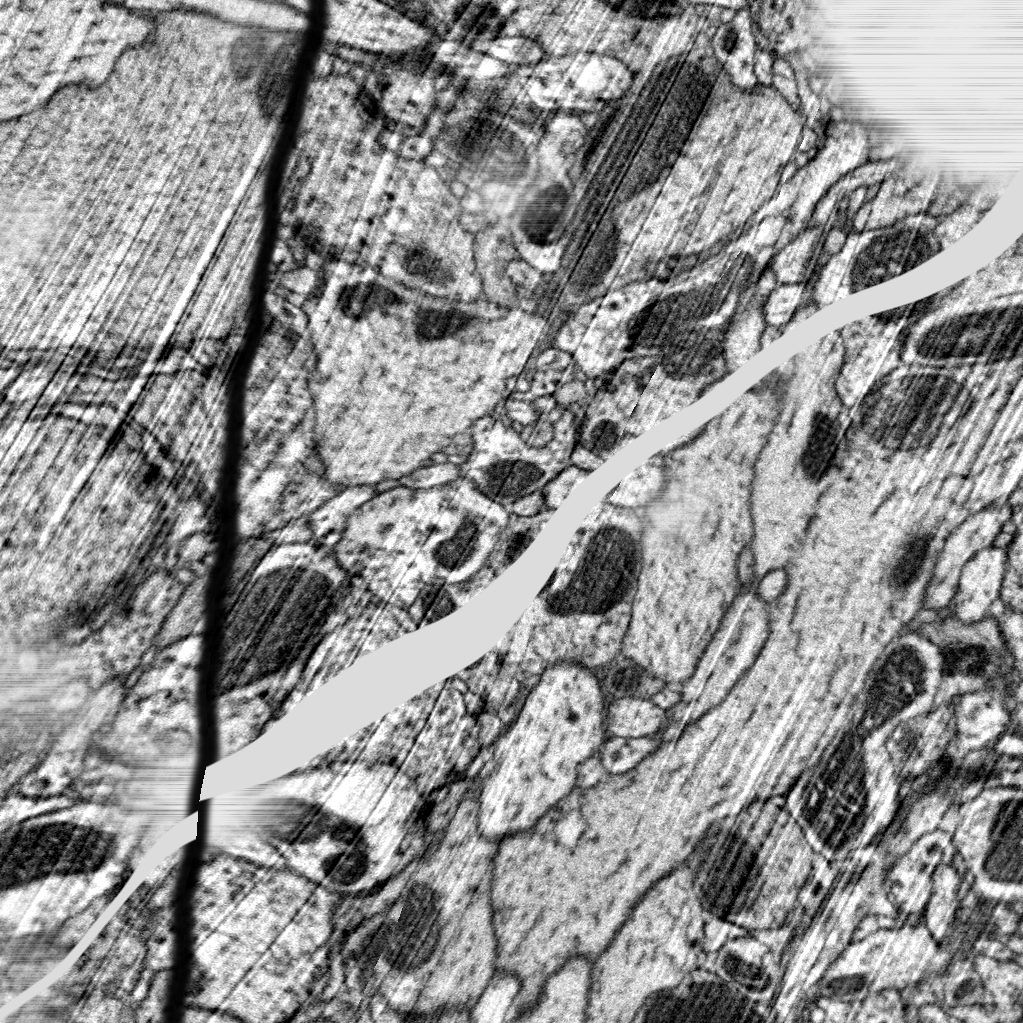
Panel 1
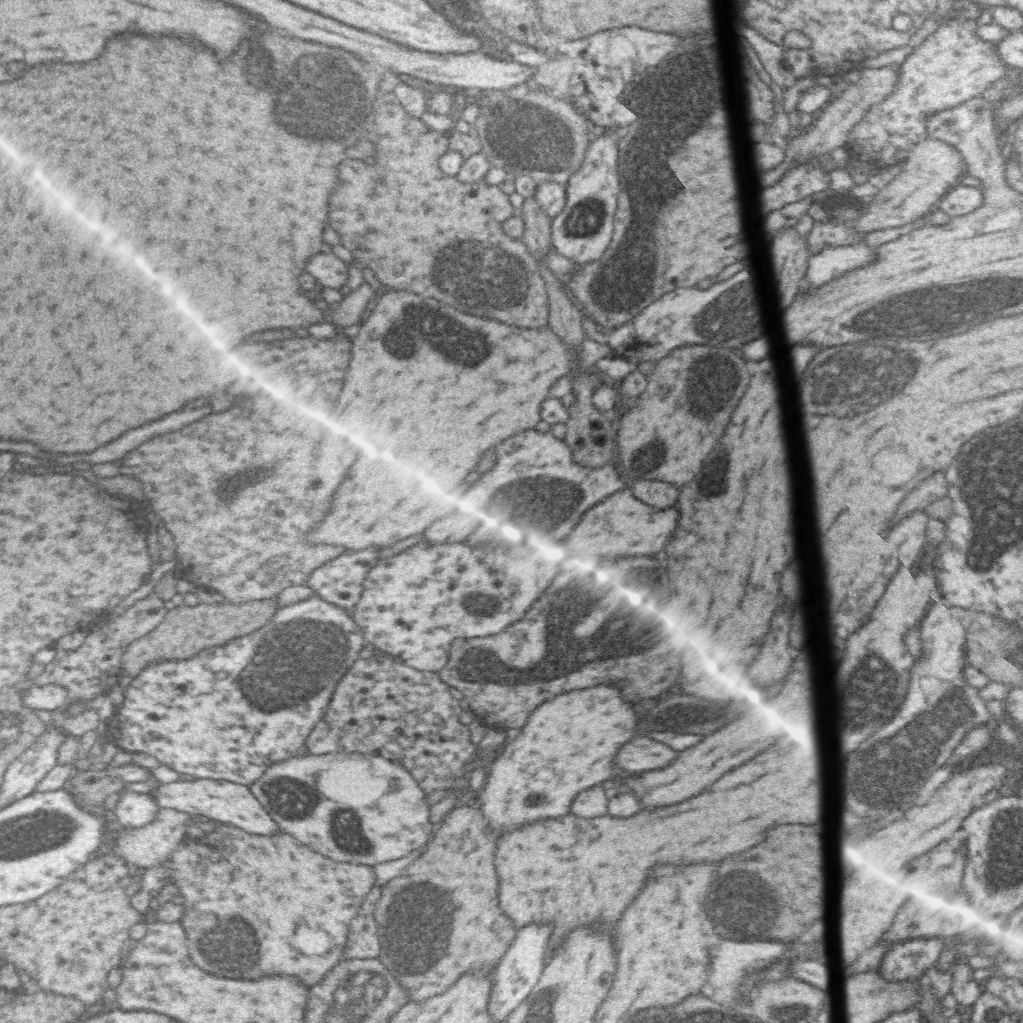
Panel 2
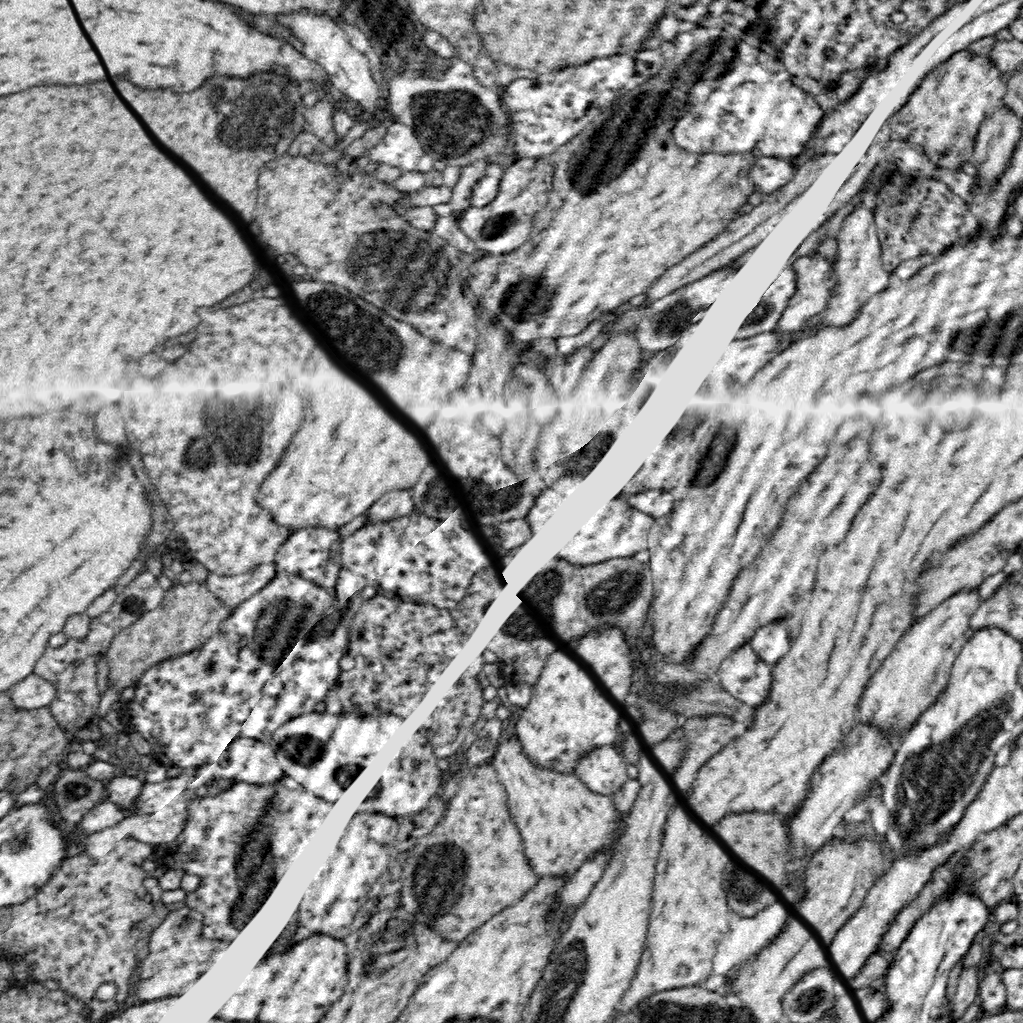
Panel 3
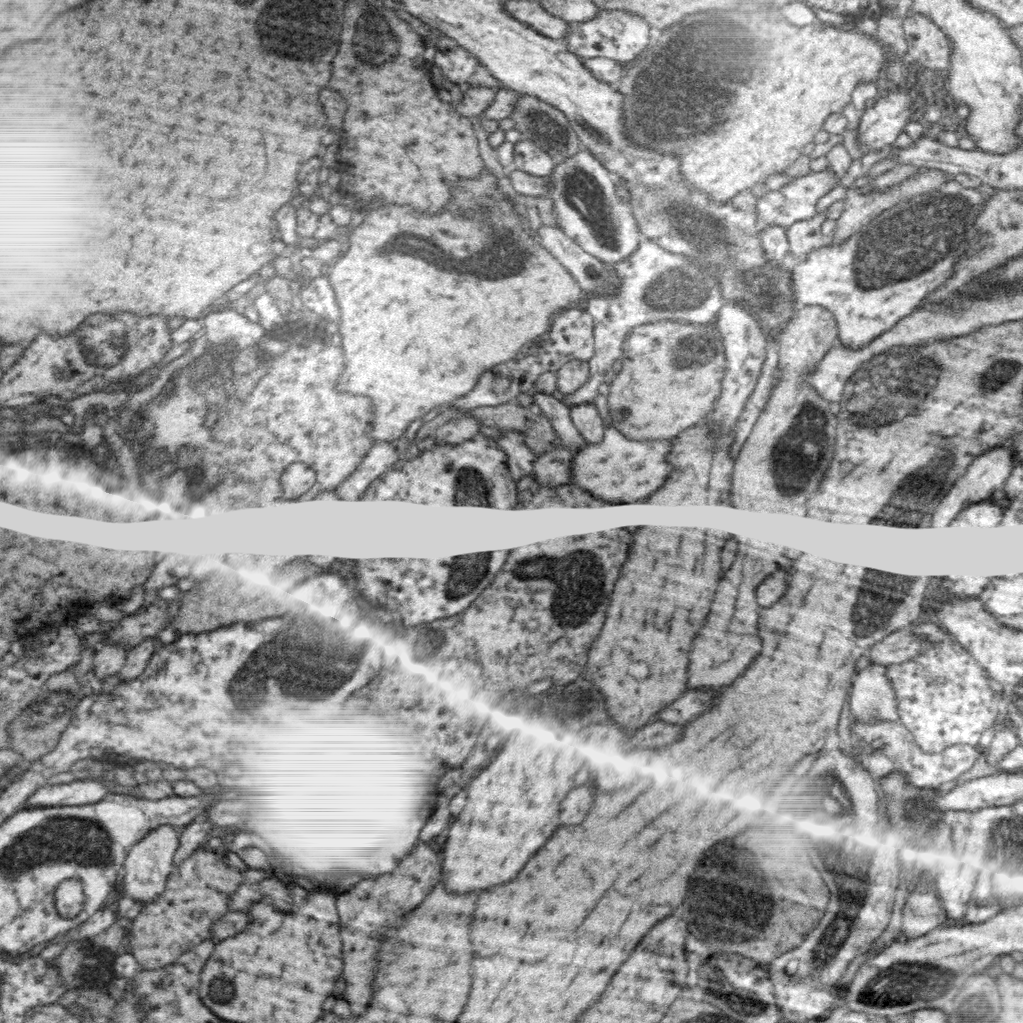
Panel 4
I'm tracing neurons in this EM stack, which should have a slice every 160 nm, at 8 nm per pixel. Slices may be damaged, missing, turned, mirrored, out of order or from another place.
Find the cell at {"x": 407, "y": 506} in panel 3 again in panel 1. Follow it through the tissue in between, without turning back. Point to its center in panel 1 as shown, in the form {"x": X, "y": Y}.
{"x": 426, "y": 478}

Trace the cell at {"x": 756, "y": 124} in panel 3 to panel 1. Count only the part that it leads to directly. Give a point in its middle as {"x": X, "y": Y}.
{"x": 734, "y": 45}

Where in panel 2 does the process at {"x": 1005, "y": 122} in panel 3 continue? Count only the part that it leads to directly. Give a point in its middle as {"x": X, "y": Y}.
{"x": 933, "y": 171}

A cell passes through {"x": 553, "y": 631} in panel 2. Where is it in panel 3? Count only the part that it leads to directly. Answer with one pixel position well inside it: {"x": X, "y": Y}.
{"x": 547, "y": 606}

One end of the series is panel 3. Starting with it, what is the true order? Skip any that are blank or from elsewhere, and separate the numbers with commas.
3, 2, 1, 4

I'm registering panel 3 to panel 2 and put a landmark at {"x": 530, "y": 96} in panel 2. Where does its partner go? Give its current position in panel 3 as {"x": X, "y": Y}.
{"x": 471, "y": 91}

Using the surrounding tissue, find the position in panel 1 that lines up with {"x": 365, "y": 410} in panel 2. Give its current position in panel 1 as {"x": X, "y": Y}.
{"x": 332, "y": 381}

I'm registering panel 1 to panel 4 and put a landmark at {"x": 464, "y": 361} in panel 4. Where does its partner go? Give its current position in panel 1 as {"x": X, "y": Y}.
{"x": 457, "y": 403}

